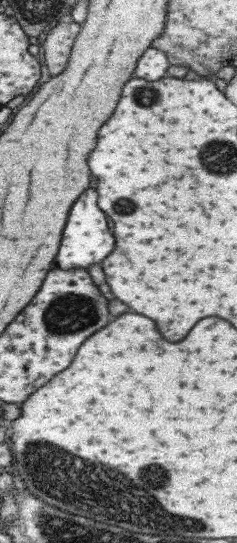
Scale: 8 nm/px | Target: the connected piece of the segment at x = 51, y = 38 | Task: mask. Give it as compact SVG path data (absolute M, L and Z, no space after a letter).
M70 20L55 24L43 41L43 60L47 74L55 76L66 68L74 38L79 32L80 24Z

